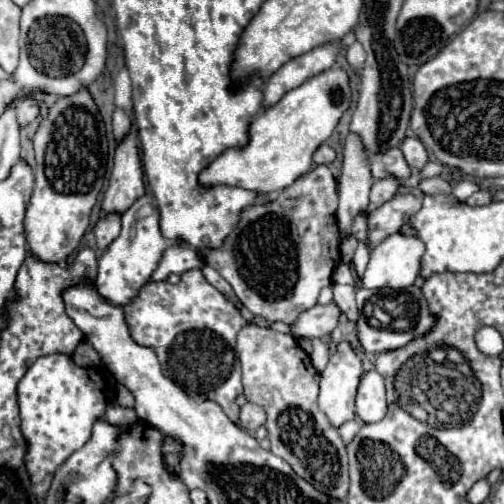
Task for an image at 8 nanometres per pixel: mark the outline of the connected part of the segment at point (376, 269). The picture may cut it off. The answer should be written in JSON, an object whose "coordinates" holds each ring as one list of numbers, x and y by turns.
{"coordinates":[[398,229,396,233,390,233,372,253,368,269,362,277,364,287,368,289,380,289,380,287,390,287,390,289,404,289,414,283,418,271,420,271,420,259,424,255,424,243,416,235,416,231,408,229]]}

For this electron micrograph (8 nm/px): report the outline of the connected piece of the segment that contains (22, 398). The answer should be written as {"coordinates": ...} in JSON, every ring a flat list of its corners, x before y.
{"coordinates":[[46,355,40,357,18,383,18,403,22,415,22,433,28,441,26,467,32,491,38,499,50,487,56,469,90,439,92,425,96,419,104,417,106,399,110,389,106,389,106,373,98,375,98,381,90,377,90,371,78,367,66,355]]}

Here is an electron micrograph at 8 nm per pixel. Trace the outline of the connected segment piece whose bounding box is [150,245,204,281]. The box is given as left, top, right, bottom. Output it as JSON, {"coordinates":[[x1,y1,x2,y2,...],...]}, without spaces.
{"coordinates":[[170,245,164,251,164,255,162,255,156,271,152,273,150,281,164,281,172,273,182,275,190,269,200,269,202,265,204,265,202,255,196,249,188,249,184,245]]}

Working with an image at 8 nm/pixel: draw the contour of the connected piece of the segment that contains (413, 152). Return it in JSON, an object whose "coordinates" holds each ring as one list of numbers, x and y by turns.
{"coordinates":[[406,137,406,139,402,141,402,147,400,147,400,149,404,151,404,157,406,157,406,161,408,161,408,165,410,165,412,169,422,169,422,167,428,163,428,151,426,151,426,147,422,145,420,139,416,139,416,137]]}

